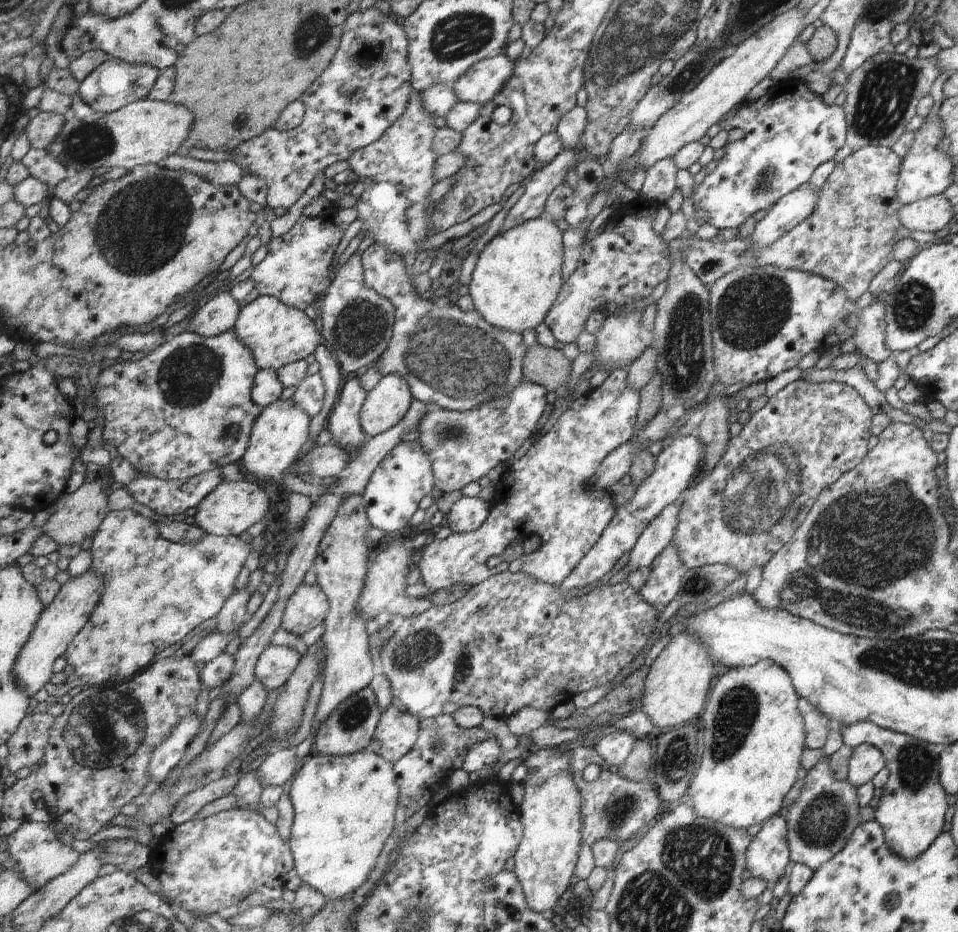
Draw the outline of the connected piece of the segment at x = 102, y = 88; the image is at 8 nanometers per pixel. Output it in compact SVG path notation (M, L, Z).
M112 57L92 72L81 84L79 96L97 111L112 113L128 104L146 99L159 78L160 70L151 65L134 65Z

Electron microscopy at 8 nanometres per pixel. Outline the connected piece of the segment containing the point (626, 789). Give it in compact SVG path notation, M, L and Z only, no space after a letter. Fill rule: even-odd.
M577 747L569 752L572 758L574 781L583 796L582 821L584 827L582 832L585 842L583 845L592 846L597 840L604 838L610 838L619 843L629 840L637 832L639 834L639 830L646 822L653 820L659 814L662 798L653 780L637 783L622 777L618 772L609 772L610 764L594 747ZM589 764L598 765L601 771L594 781L587 782L583 778L583 770Z

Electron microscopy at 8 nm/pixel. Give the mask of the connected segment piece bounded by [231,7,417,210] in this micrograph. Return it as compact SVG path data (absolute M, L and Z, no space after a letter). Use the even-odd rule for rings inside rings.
M369 7L363 11L355 11L348 18L348 22L344 26L345 32L342 36L340 47L338 48L336 58L332 60L332 63L327 67L327 70L321 75L320 79L317 79L315 84L309 88L309 90L302 96L301 100L305 103L307 108L306 115L303 124L292 131L279 132L277 128L269 129L265 131L261 136L255 139L249 140L248 143L243 143L241 146L232 150L232 159L243 170L245 175L255 175L259 177L268 188L268 206L276 210L276 208L291 208L293 204L297 204L297 200L305 194L305 190L313 184L315 176L325 172L329 166L341 162L341 160L349 160L355 151L360 151L362 148L376 143L377 140L383 138L383 135L399 120L405 112L408 111L409 103L412 102L413 96L417 94L417 91L412 85L412 67L409 64L409 39L408 33L405 32L403 26L399 25L398 20L392 20L387 14L383 14L381 10L377 8Z

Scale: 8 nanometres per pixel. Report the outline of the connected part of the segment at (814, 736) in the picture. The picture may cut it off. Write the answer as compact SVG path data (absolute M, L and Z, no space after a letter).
M798 697L798 710L804 726L804 748L822 747L827 730L834 727L834 723L801 697Z

